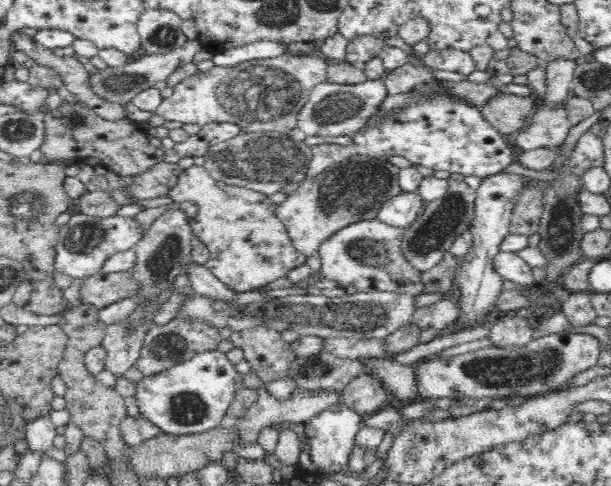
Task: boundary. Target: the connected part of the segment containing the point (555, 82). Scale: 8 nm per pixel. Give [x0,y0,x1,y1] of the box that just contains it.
[542,58,580,108]

